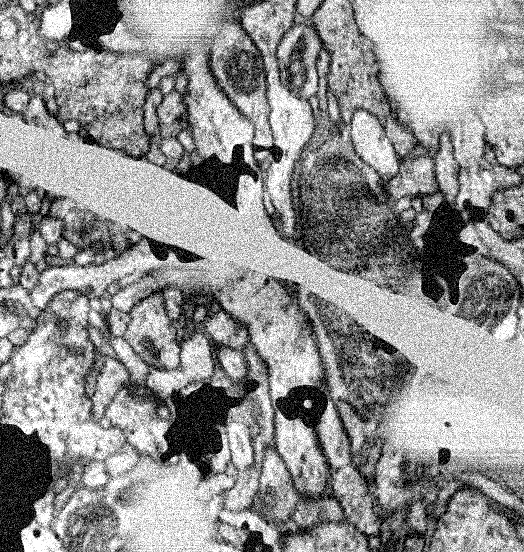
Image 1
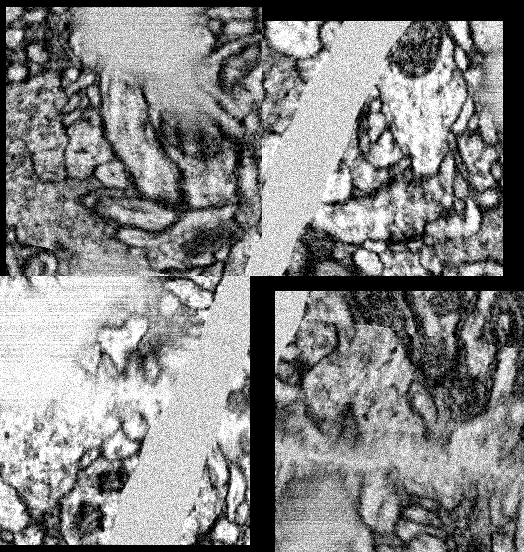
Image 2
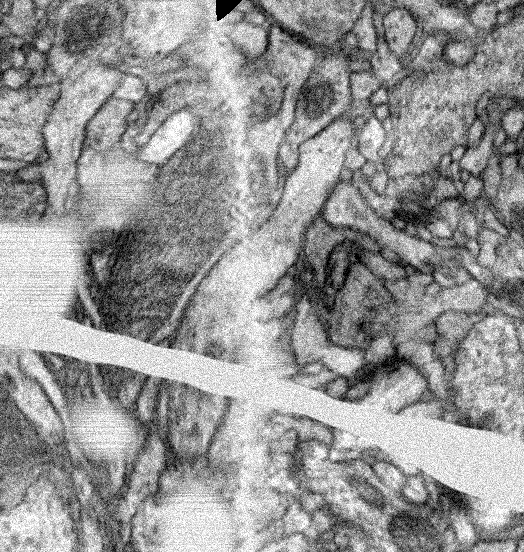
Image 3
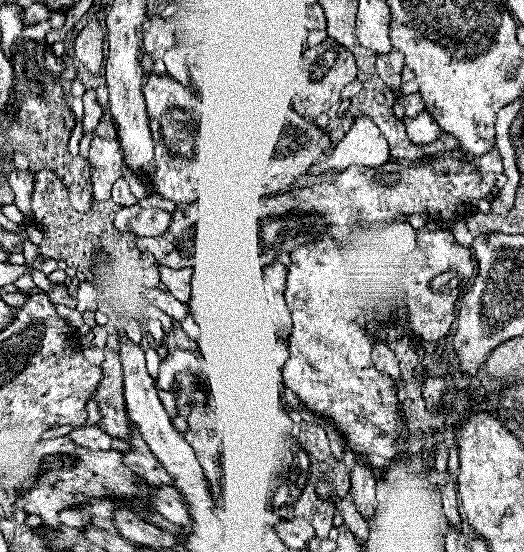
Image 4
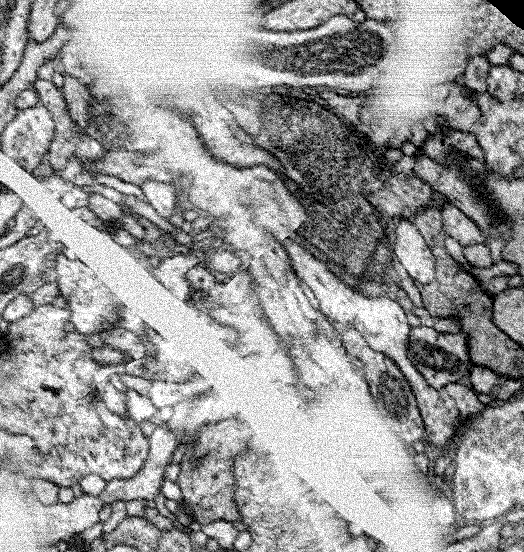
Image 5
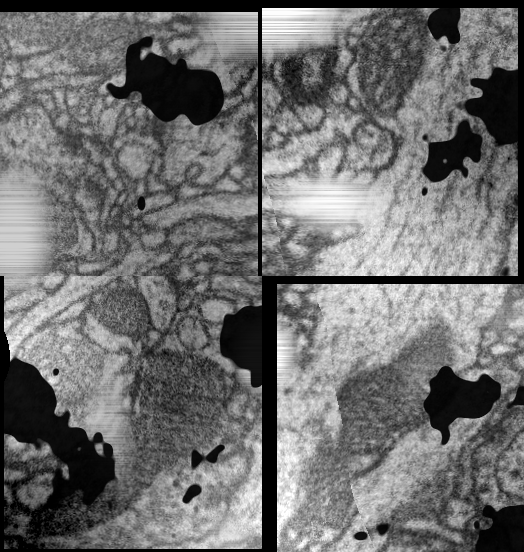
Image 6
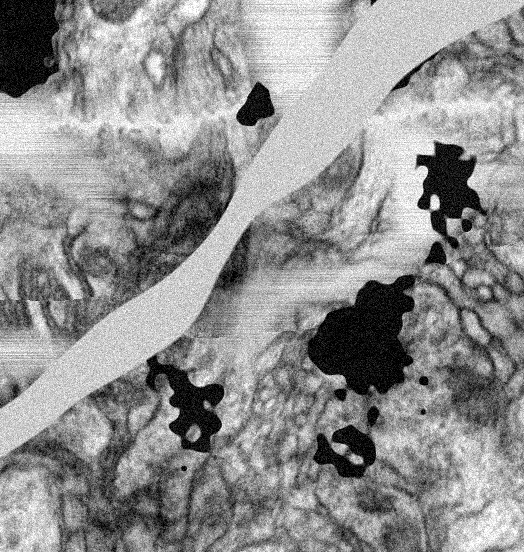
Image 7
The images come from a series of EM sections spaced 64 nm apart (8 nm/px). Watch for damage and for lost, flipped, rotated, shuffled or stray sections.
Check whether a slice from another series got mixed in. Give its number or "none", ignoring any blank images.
6

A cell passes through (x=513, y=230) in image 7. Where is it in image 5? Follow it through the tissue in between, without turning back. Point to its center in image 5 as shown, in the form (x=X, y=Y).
(x=151, y=514)

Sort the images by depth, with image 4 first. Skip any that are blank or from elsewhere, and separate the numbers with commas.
4, 2, 7, 5, 1, 3

